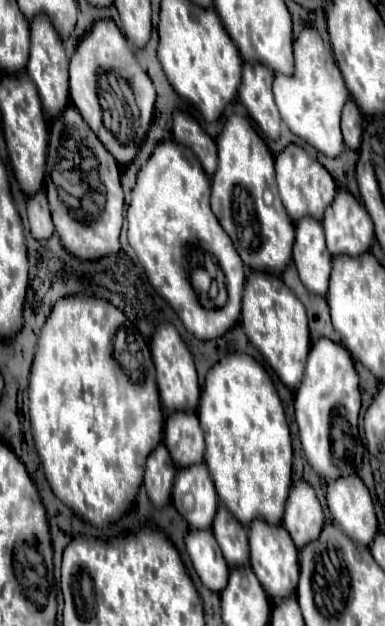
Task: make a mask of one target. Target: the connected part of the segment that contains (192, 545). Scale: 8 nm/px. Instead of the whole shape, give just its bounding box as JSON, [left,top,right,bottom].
[185,529,229,593]

